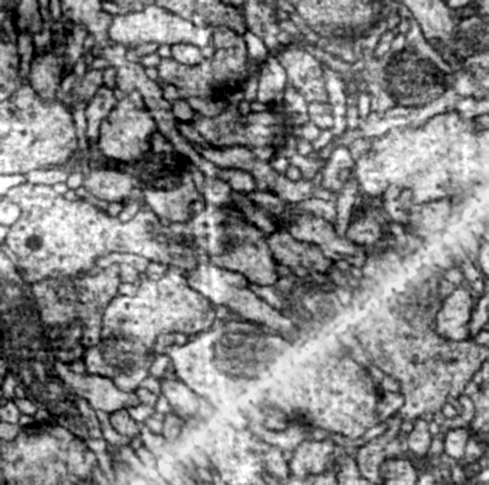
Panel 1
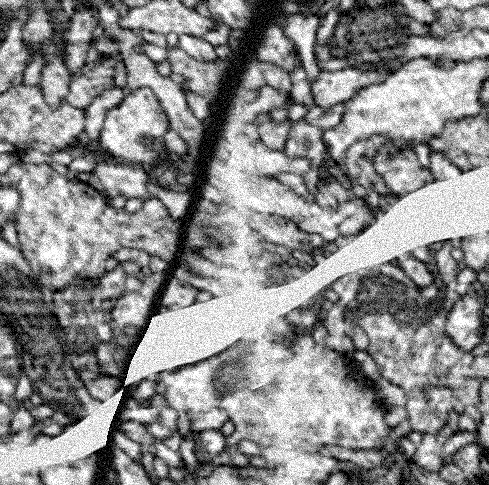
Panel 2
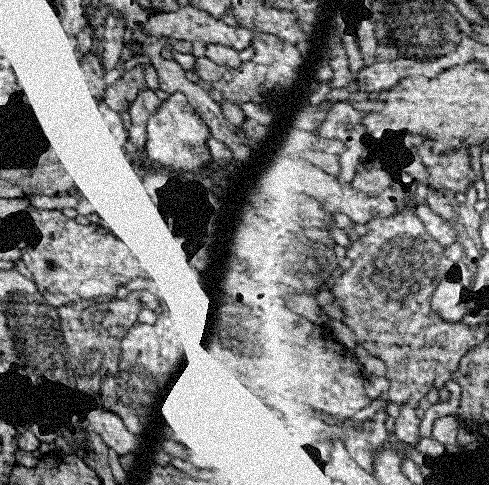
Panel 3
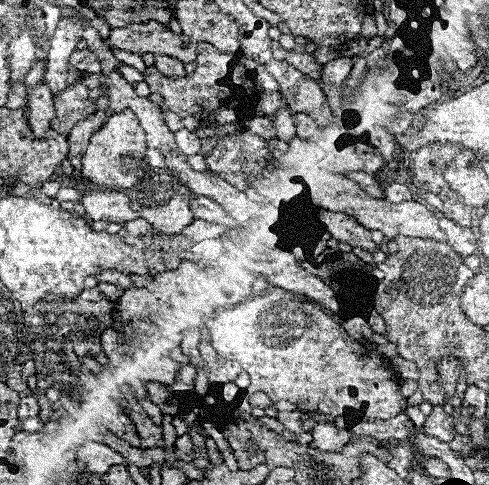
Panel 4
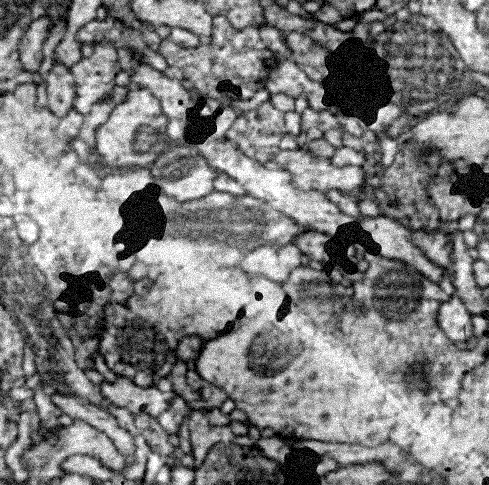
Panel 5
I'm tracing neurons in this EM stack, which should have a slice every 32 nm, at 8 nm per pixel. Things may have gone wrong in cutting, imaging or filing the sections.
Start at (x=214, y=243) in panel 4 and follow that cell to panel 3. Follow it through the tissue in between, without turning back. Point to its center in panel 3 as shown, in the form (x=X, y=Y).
(x=74, y=260)

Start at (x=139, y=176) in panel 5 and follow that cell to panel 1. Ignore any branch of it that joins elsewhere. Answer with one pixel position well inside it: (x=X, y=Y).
(x=107, y=185)

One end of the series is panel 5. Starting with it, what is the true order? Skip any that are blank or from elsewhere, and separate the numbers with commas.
5, 4, 2, 3, 1

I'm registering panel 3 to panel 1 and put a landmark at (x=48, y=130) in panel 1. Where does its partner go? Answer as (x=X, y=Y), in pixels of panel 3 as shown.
(x=48, y=158)

